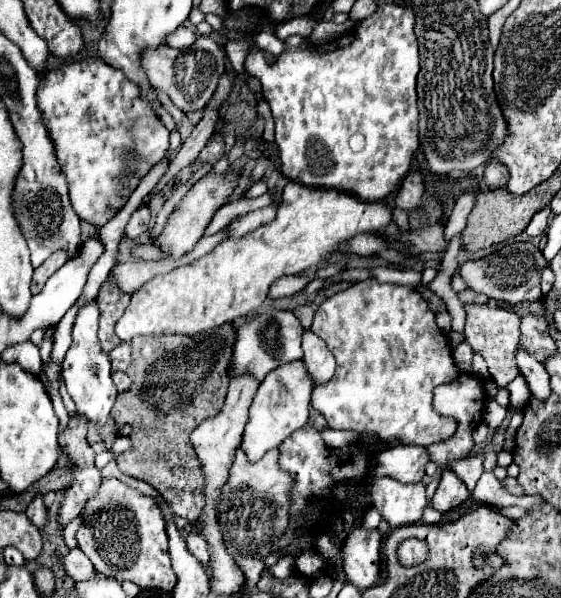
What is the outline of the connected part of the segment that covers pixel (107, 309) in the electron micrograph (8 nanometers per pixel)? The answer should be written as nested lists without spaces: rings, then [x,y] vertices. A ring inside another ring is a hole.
[[[110,278],[102,284],[98,296],[98,310],[100,310],[100,330],[98,330],[98,338],[102,340],[102,350],[106,356],[110,356],[110,350],[114,350],[114,346],[120,344],[120,338],[114,332],[114,326],[118,322],[118,318],[124,314],[124,310],[128,308],[130,302],[130,294],[122,292]]]

